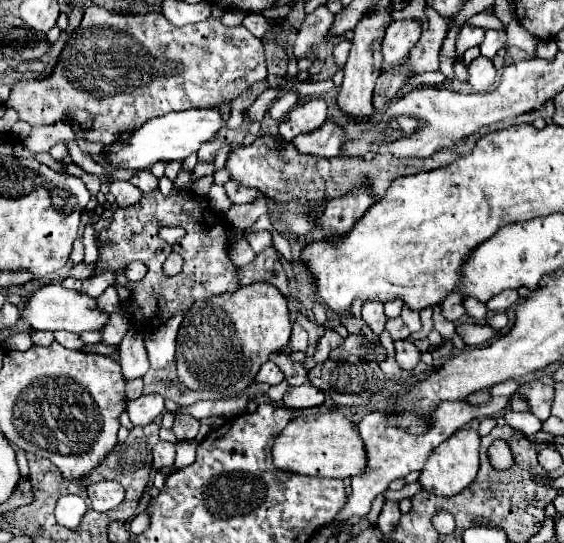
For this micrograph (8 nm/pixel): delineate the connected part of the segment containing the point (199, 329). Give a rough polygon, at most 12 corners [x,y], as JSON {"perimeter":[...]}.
{"perimeter":[[253,282],[187,308],[177,374],[241,394],[289,344],[283,294]]}

